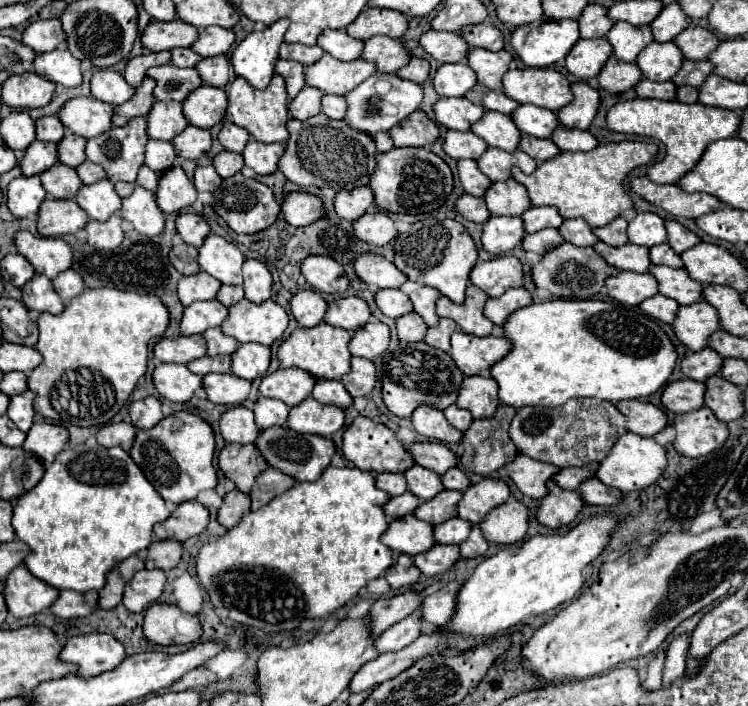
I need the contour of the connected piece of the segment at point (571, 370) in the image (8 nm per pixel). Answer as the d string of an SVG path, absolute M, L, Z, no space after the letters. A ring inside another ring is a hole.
M556 299L556 301L546 301L546 303L532 303L528 307L516 309L508 317L508 321L502 325L502 329L504 329L504 337L512 343L512 349L504 359L500 359L498 363L494 363L490 367L490 375L496 379L496 383L500 387L500 391L498 391L500 401L514 407L514 409L520 409L526 405L530 405L530 407L558 407L558 405L564 405L572 397L596 397L596 399L610 401L610 403L618 403L622 399L644 399L644 397L656 393L658 389L662 389L666 385L666 381L668 381L668 377L676 365L676 357L678 357L668 335L656 325L654 319L640 313L640 309L636 309L636 307L626 307L626 305L606 303L606 301L564 301L564 299Z

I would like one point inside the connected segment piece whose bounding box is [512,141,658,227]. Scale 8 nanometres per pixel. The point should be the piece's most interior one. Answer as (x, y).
(589, 185)

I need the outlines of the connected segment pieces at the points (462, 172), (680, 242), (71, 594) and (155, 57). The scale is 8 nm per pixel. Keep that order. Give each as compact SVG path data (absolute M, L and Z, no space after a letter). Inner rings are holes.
M460 159L458 161L458 177L460 177L464 191L474 195L474 197L482 197L486 193L488 185L492 183L488 177L484 177L480 173L474 159Z
M666 221L666 233L668 233L668 245L672 249L676 249L676 253L682 253L690 247L694 247L696 243L700 243L700 237L692 231L688 231L686 227L682 227L678 221Z
M60 591L60 597L52 603L50 611L60 619L76 619L86 617L96 609L98 593L76 593L76 591Z
M160 51L160 53L146 53L132 57L124 69L124 79L128 85L138 87L140 81L146 77L146 69L156 67L156 65L166 65L170 63L170 51Z

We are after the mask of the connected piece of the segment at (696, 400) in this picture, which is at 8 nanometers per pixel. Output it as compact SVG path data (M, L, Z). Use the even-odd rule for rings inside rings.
M692 379L672 381L662 391L662 405L672 413L688 413L704 405L706 385Z

